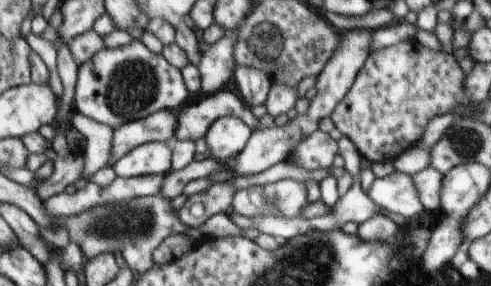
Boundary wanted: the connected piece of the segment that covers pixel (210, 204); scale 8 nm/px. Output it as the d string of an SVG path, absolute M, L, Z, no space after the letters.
M214 183L205 191L190 195L184 206L177 212L180 220L197 231L210 216L226 213L231 208L235 190L224 183Z

